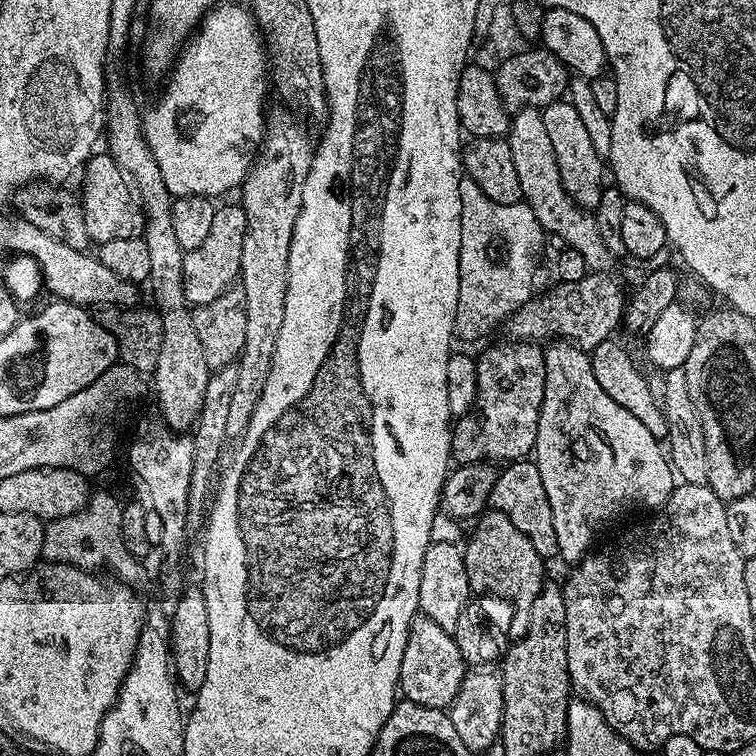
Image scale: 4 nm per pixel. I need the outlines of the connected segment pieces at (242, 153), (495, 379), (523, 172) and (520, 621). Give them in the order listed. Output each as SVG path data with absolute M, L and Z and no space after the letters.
M217 3L216 7L204 15L203 23L193 31L190 39L183 45L182 51L177 55L171 65L172 81L164 88L164 93L156 100L156 105L149 112L145 111L142 116L144 123L144 137L158 162L158 170L162 170L162 178L166 182L166 190L171 196L206 196L217 198L223 192L239 189L248 176L248 169L252 167L252 161L256 159L257 151L264 143L264 130L266 127L266 107L264 99L270 92L270 60L266 55L265 45L262 43L261 33L253 13L243 4Z
M509 339L507 343L479 353L476 403L469 415L455 421L452 429L452 460L457 465L511 462L533 455L546 386L544 348L531 340Z
M524 106L518 112L520 113L517 116L515 113L511 117L506 139L510 146L510 155L514 158L514 166L518 169L518 186L523 203L528 204L530 210L534 210L534 218L545 233L552 235L553 232L554 235L561 236L567 247L578 250L578 254L586 258L589 269L608 270L608 267L614 264L614 258L610 250L606 250L606 242L602 242L602 234L598 234L595 215L575 204L562 186L554 146L550 146L543 111L539 107Z
M488 510L475 524L476 529L473 530L468 545L465 543L462 548L469 589L473 593L489 592L492 596L509 600L513 608L513 637L522 637L526 634L528 623L532 621L530 606L534 606L534 598L538 598L546 583L544 560L535 548L537 545L533 537L523 528L514 526L508 513Z

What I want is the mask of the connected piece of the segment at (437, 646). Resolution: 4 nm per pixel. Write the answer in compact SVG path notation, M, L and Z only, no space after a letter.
M417 614L410 622L406 650L402 650L399 695L410 702L418 702L418 706L447 709L462 686L465 671L466 665L455 635L442 630L434 618Z

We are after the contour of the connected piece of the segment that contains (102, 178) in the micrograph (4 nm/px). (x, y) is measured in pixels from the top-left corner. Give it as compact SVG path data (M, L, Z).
M107 154L89 156L82 175L84 175L82 203L89 241L102 245L114 242L114 238L143 236L144 206L128 177L124 175L124 171L114 162L114 158Z

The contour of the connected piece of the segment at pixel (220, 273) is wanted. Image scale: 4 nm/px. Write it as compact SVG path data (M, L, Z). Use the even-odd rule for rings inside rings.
M239 203L220 204L210 225L210 235L202 246L184 253L184 279L190 285L190 300L199 306L214 302L237 283L242 262L242 242L246 242L246 214Z

